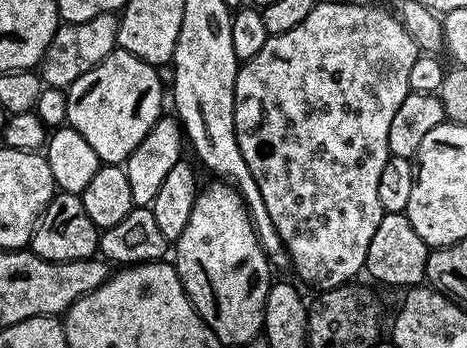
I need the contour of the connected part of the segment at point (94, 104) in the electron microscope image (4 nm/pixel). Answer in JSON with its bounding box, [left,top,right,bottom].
[66,50,166,165]

